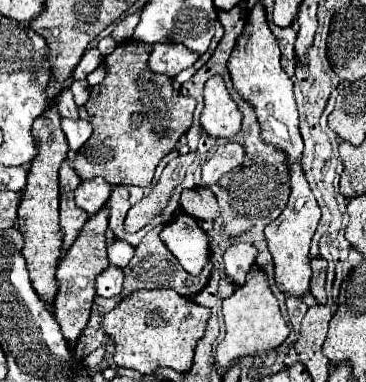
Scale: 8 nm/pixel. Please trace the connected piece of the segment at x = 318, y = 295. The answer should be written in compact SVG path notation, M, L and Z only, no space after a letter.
M312 259L312 281L310 281L310 293L314 295L314 299L324 305L326 303L326 291L324 291L324 283L326 283L326 267L328 263L324 259Z

